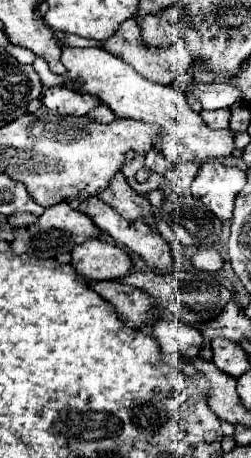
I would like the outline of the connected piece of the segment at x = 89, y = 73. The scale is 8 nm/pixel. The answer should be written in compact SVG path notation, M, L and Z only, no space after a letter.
M60 42L62 64L66 66L66 78L74 80L74 90L82 94L98 96L116 118L132 118L138 122L148 122L160 126L160 134L154 142L156 150L164 154L170 162L196 162L202 164L212 158L228 156L234 150L232 132L226 130L208 130L204 120L194 112L184 94L178 92L172 84L158 84L144 78L120 56L114 56L102 48L72 48Z

